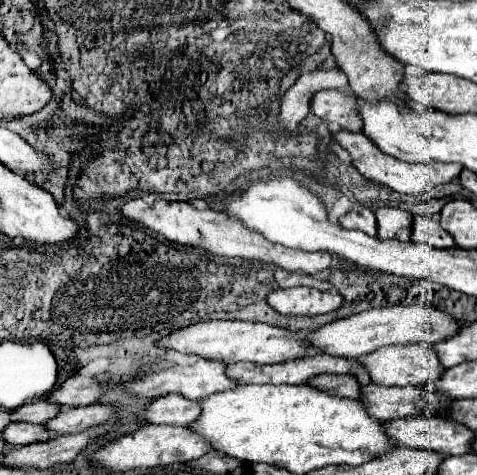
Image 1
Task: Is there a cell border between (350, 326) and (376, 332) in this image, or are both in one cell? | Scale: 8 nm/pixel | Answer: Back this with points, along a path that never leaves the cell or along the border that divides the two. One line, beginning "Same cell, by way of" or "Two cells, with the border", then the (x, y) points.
Same cell, by way of (367, 333)

